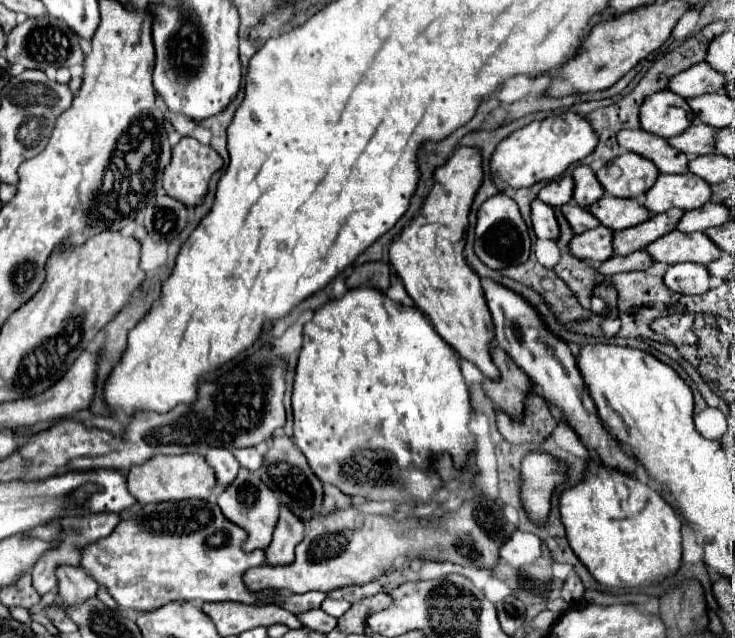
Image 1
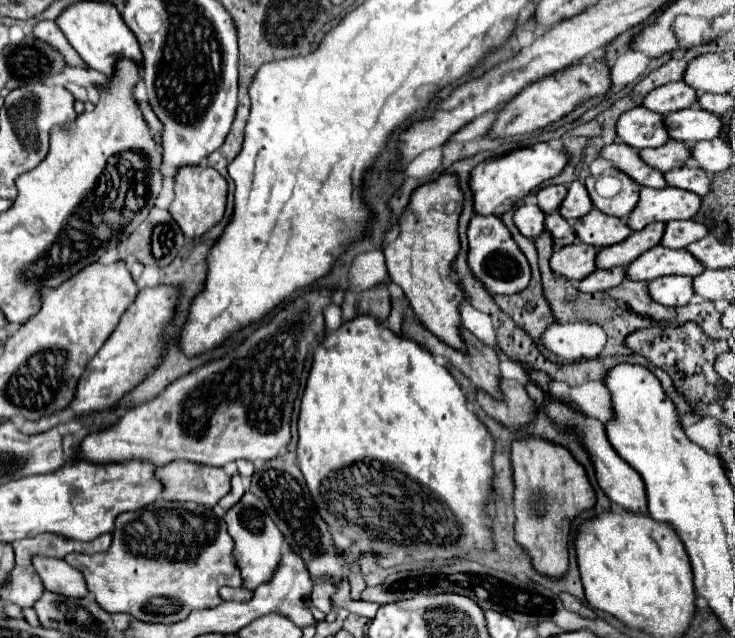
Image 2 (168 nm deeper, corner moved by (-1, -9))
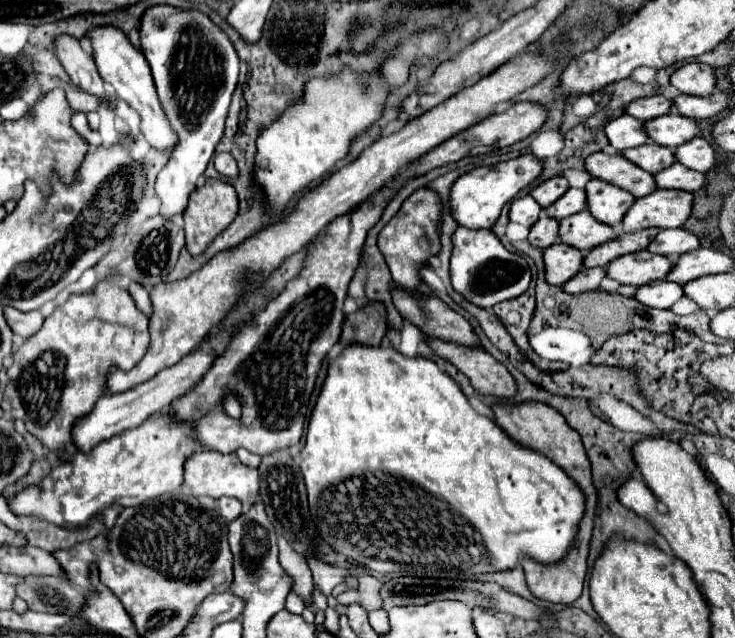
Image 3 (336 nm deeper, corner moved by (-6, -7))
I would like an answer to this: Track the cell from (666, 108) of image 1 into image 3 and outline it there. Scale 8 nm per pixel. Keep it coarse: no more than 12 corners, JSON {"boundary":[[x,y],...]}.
{"boundary":[[622,114],[604,126],[614,150],[648,140],[644,122]]}

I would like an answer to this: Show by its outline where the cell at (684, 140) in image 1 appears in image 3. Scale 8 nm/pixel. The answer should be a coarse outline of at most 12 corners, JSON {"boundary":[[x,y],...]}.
{"boundary":[[658,144],[620,152],[642,170],[656,174],[676,162],[674,152]]}

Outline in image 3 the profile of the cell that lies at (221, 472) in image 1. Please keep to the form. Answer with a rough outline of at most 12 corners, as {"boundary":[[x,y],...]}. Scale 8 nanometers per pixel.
{"boundary":[[218,498],[220,516],[232,522],[242,514],[242,504],[236,498]]}

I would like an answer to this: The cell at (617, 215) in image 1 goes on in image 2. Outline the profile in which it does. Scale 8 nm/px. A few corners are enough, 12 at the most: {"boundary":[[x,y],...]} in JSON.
{"boundary":[[593,208],[575,220],[581,242],[619,244],[633,232],[625,220]]}

